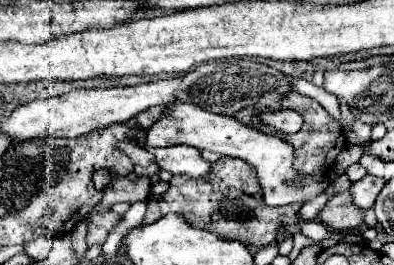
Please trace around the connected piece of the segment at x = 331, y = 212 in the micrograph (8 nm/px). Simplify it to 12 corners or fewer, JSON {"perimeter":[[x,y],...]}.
{"perimeter":[[350,191],[332,197],[320,221],[334,231],[364,223],[364,209]]}

